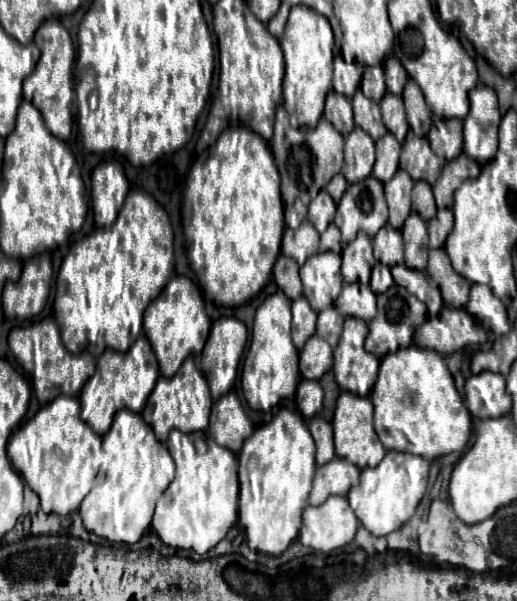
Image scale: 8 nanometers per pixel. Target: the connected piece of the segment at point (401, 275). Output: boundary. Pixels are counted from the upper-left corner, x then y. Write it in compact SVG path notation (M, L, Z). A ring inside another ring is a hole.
M395 265L395 267L391 267L391 275L393 275L393 279L395 279L395 283L399 287L405 287L411 295L415 295L421 301L425 301L427 289L429 289L429 281L423 275L423 271L407 269L405 265Z

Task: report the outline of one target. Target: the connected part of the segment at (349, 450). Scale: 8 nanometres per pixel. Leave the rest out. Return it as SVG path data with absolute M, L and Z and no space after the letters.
M343 391L337 399L333 431L335 431L335 453L339 457L351 461L353 465L359 465L359 469L375 467L383 459L385 447L381 445L381 441L373 429L373 405L369 399Z

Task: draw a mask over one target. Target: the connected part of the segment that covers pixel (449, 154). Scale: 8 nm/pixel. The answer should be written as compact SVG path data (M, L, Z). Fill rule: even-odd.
M433 117L433 125L429 131L431 149L445 161L455 159L463 151L463 121L461 119L439 119Z

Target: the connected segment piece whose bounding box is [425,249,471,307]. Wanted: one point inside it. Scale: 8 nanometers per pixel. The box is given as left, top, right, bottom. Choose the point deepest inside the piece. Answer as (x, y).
(454, 289)

